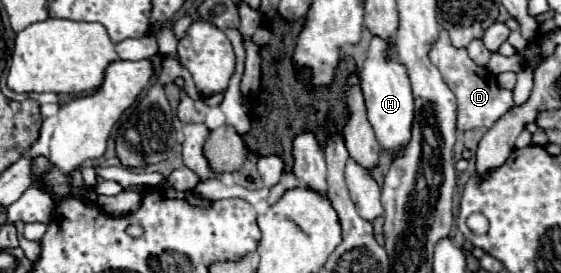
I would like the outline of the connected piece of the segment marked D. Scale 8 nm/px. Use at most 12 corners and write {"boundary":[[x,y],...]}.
{"boundary":[[441,29],[431,63],[457,97],[457,129],[491,129],[513,93],[453,49]]}

